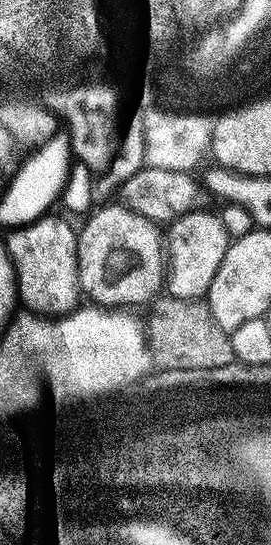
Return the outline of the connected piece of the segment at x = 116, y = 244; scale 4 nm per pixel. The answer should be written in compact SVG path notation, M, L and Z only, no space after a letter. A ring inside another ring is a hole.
M113 204L103 205L101 208L95 209L93 213L85 219L86 223L83 224L82 230L77 231L78 236L78 268L80 271L80 286L83 291L86 290L91 294L93 301L102 308L134 308L130 306L138 306L141 302L147 302L147 304L153 303L155 299L159 297L160 291L164 286L164 275L168 270L168 246L164 241L164 234L158 231L158 226L152 219L146 218L145 213L138 213L125 204L119 204L119 206L112 206Z

